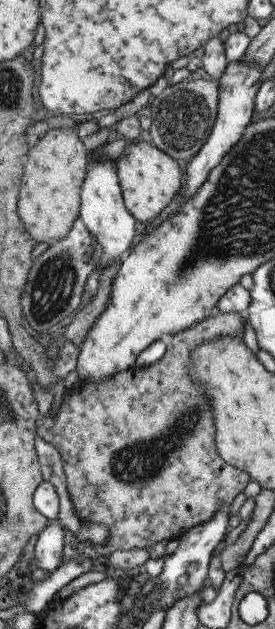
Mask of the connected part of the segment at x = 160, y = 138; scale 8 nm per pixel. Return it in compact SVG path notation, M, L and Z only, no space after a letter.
M214 79L182 81L167 86L151 99L147 113L151 116L151 139L173 159L187 162L199 153L210 136L218 112L219 84Z

